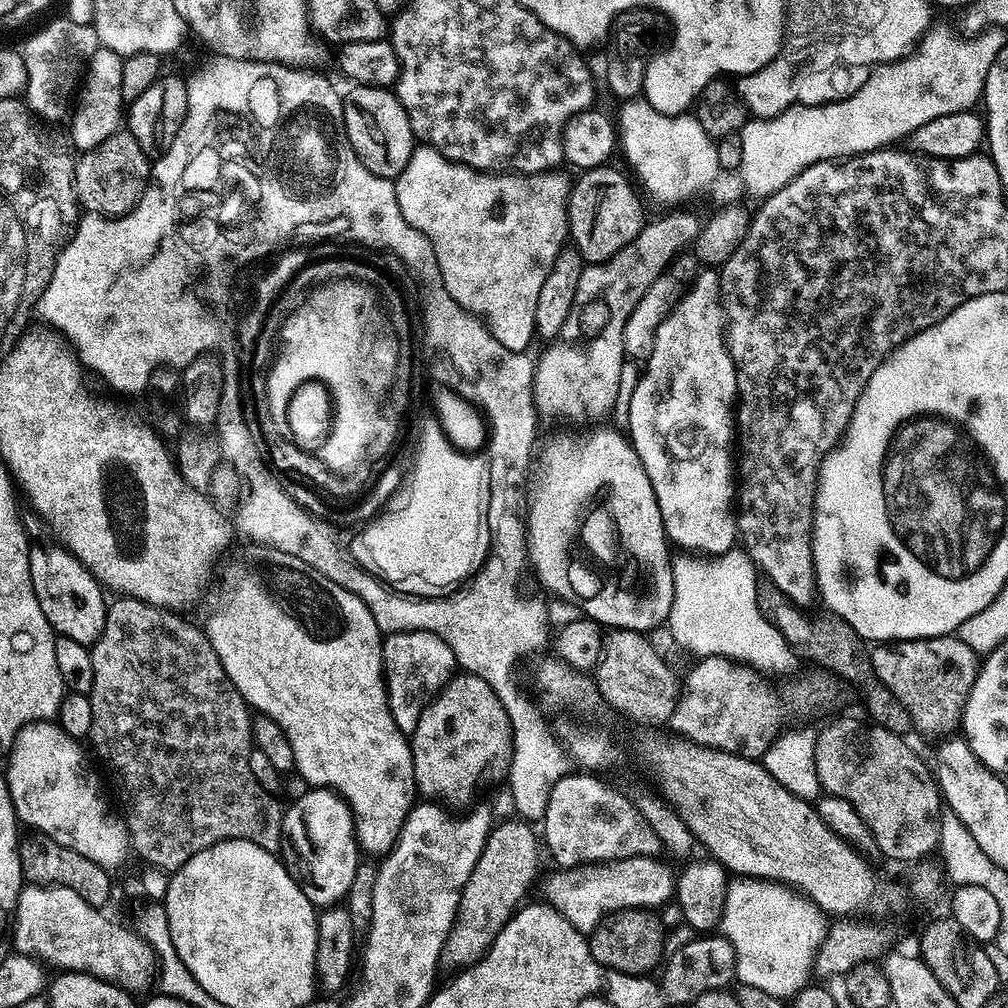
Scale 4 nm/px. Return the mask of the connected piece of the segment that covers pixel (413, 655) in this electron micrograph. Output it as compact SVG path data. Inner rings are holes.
M393 632L385 635L383 641L384 685L388 691L390 714L398 730L411 734L422 707L422 700L416 697L416 676L421 676L428 684L443 686L453 676L457 662L450 646L433 632Z

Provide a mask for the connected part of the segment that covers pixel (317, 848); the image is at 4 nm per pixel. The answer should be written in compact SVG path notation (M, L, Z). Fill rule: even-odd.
M312 788L311 790L304 790L300 797L293 802L292 805L287 805L284 814L284 830L286 833L287 843L292 843L292 852L296 855L296 868L298 879L300 881L300 889L306 894L306 898L310 898L310 902L317 906L334 906L337 905L344 895L352 888L352 883L356 880L356 871L360 868L360 856L362 857L362 849L356 839L356 821L352 815L352 809L349 807L347 800L339 792L331 788Z

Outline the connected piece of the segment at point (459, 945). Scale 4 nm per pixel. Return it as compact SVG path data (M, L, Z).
M511 818L512 820L504 820L501 824L497 823L495 827L493 827L492 831L488 834L488 841L486 842L486 846L482 850L482 854L478 858L478 862L474 866L474 870L470 874L470 878L466 882L466 886L460 892L460 905L458 906L458 910L456 911L456 921L452 924L452 930L448 935L446 942L444 943L444 954L442 957L443 963L445 965L448 964L460 964L456 966L464 966L467 965L469 962L475 962L482 959L483 956L487 954L490 950L490 946L493 942L496 941L498 938L498 934L502 931L503 928L507 924L512 921L512 917L516 915L518 909L525 903L526 897L524 895L527 894L528 891L532 888L532 883L536 880L536 871L540 868L540 852L542 856L542 840L541 837L538 835L537 829L536 832L531 823L526 820L522 820L519 818Z

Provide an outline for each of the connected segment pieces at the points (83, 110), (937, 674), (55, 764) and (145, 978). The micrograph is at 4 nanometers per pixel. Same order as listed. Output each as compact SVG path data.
M103 46L97 48L91 56L71 117L71 147L77 153L89 152L121 129L124 120L124 100L121 94L123 65L122 56Z
M949 634L947 636L929 636L923 640L897 640L895 642L880 642L871 649L872 665L876 671L876 676L890 690L890 694L894 694L898 698L898 702L902 702L902 706L906 706L906 710L910 714L913 725L917 729L921 728L924 732L944 732L940 734L948 734L953 731L952 728L961 723L964 714L964 703L970 694L970 690L974 686L974 678L978 671L978 654L974 650L970 650L964 642L959 638L959 635Z
M52 720L30 722L18 730L12 743L12 749L6 753L8 760L8 792L12 796L12 805L16 811L16 819L36 834L52 837L54 842L82 854L82 858L90 858L90 862L98 862L98 866L115 870L127 856L130 856L128 825L119 815L108 809L106 801L100 797L100 784L96 776L88 772L88 760L84 757L81 741L70 738L60 729L60 725Z
M28 884L21 888L20 897L16 899L16 910L10 917L10 944L17 953L26 956L43 958L45 961L57 960L70 972L87 972L100 980L109 980L123 989L137 994L148 983L153 983L157 975L156 954L151 946L143 940L131 927L123 928L104 917L99 908L90 906L86 898L74 894L69 888L45 888L42 884Z

